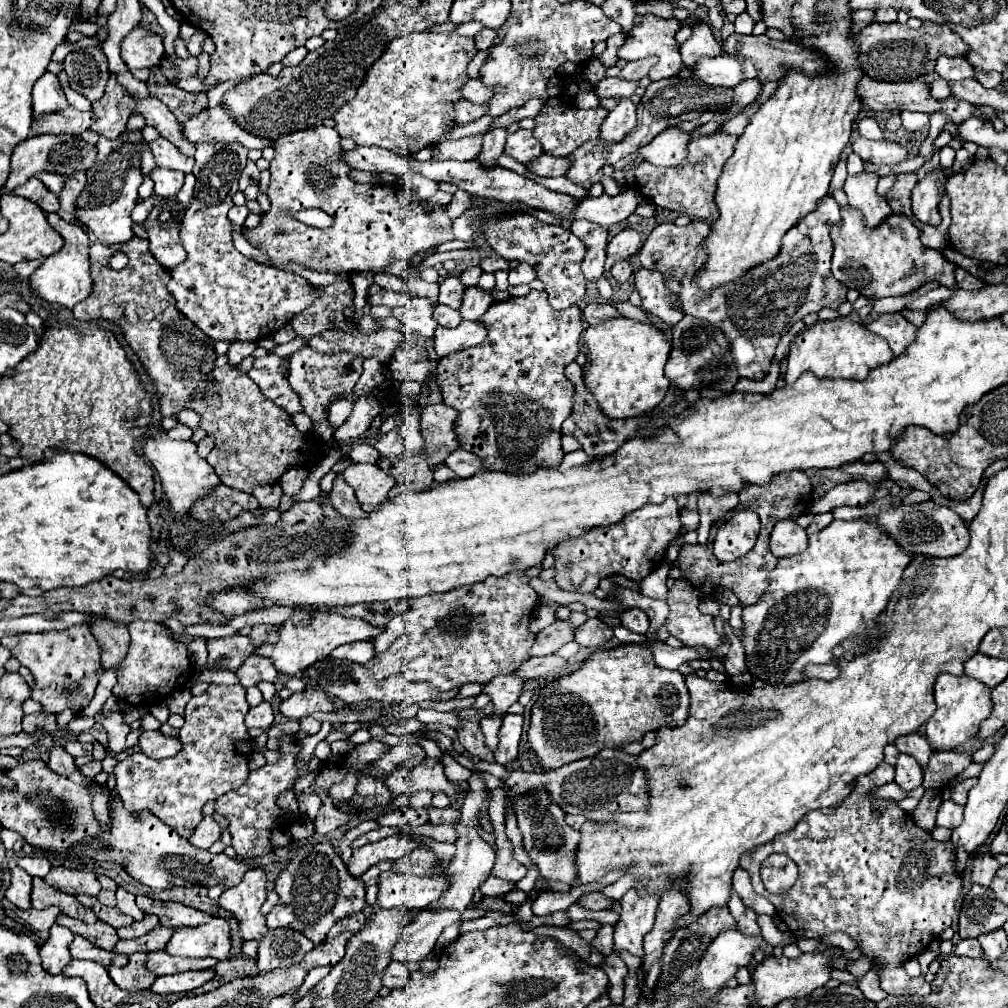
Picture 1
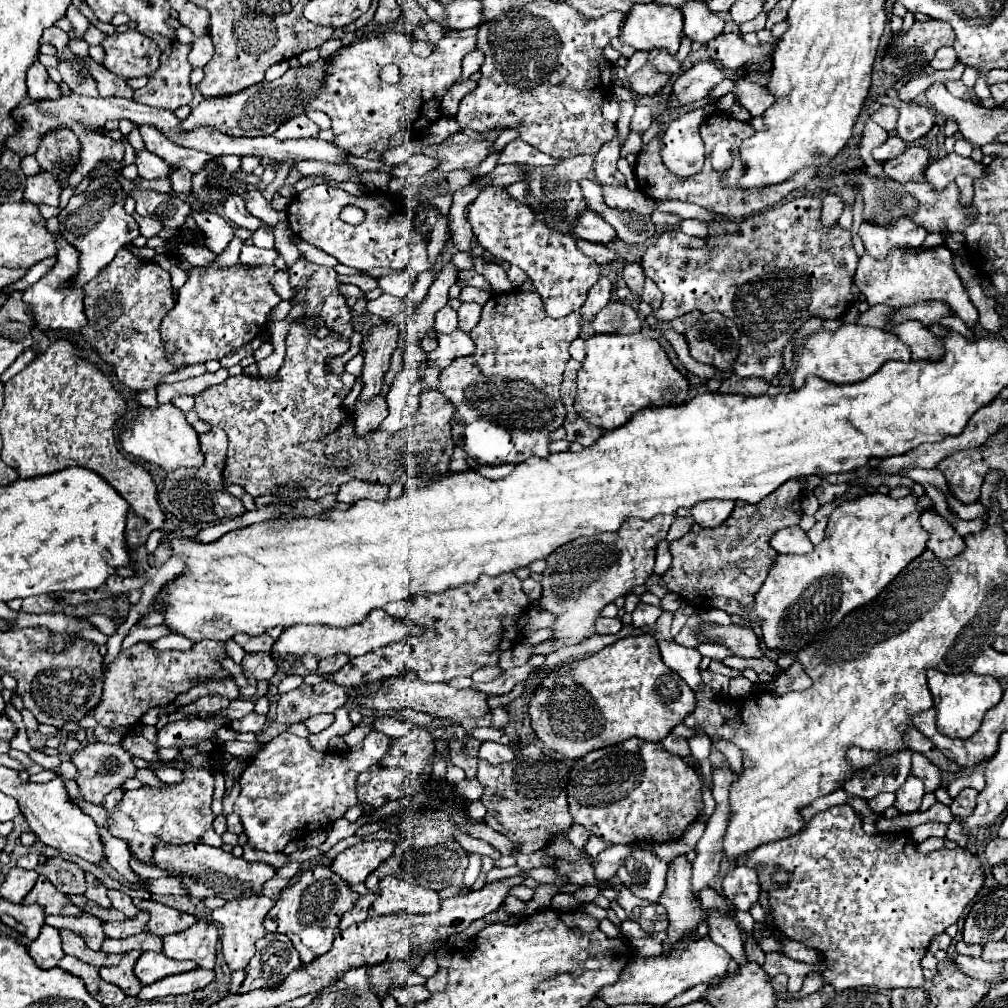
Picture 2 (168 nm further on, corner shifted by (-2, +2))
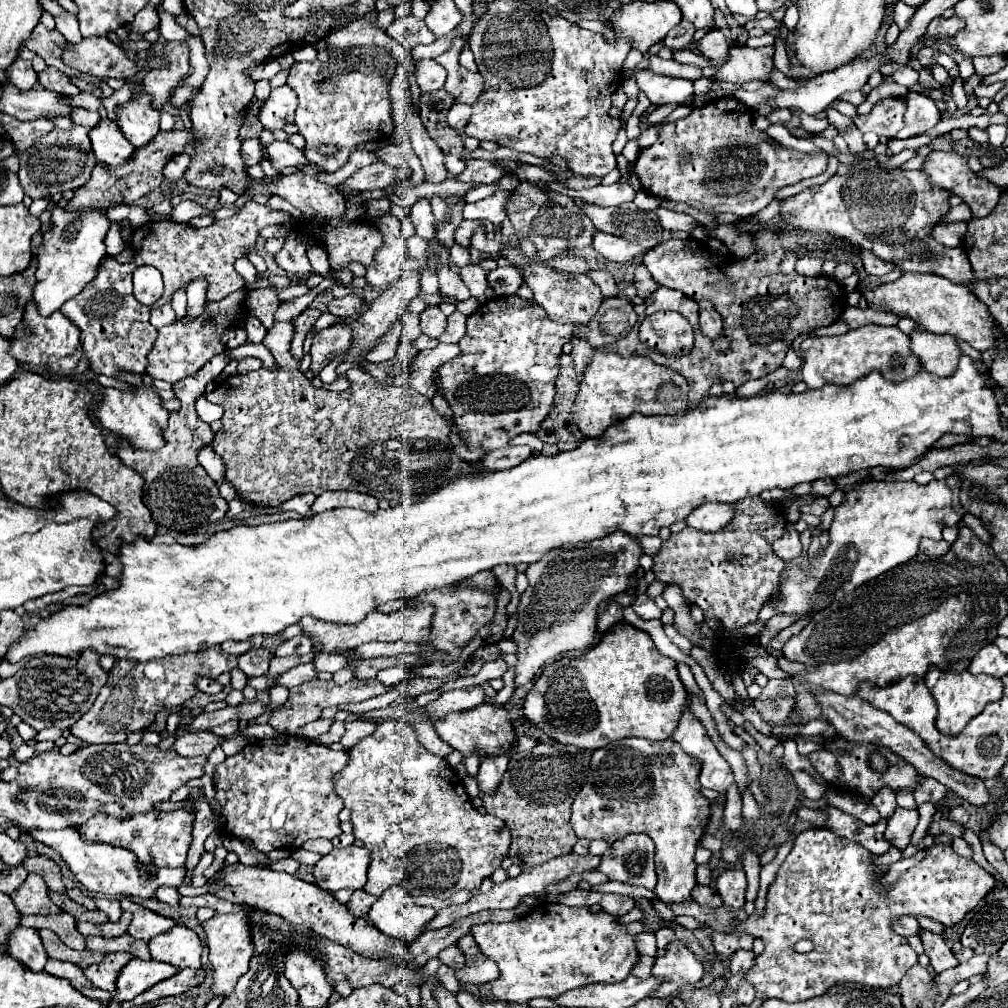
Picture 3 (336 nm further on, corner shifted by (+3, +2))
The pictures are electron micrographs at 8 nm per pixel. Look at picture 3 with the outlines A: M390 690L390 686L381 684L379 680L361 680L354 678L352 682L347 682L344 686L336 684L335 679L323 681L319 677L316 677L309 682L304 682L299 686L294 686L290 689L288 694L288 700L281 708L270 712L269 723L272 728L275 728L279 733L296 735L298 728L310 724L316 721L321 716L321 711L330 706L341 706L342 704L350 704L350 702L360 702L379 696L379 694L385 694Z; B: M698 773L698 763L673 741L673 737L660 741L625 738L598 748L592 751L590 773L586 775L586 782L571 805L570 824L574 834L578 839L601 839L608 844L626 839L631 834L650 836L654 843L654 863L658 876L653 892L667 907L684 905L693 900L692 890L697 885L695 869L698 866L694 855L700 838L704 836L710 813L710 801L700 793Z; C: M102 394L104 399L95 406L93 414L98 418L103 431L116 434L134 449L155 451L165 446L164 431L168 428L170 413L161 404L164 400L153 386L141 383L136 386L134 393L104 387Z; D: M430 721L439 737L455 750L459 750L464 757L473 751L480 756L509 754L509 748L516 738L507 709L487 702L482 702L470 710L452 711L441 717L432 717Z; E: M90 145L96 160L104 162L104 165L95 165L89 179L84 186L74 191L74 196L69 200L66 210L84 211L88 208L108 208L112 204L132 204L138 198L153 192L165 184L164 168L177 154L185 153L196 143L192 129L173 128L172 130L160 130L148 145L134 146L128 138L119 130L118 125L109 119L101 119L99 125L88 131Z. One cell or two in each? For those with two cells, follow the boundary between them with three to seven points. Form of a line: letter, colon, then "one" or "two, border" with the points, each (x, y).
A: one
B: one
C: one
D: one
E: two, border (138, 147), (135, 154), (124, 164), (104, 165)

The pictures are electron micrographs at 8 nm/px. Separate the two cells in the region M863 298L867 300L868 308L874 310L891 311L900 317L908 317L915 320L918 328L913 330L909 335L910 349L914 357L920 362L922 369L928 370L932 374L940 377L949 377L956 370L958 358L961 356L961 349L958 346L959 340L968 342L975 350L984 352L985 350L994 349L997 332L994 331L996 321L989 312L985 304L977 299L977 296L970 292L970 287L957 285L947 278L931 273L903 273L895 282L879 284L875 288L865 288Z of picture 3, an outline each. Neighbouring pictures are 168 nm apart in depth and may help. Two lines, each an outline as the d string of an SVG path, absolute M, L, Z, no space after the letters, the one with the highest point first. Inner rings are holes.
M903 273L895 282L879 284L875 288L865 288L863 290L863 298L867 300L868 308L891 311L894 314L900 315L900 317L912 318L921 330L956 337L958 340L968 342L968 344L979 352L984 352L991 348L994 349L994 346L996 346L994 342L997 337L997 332L994 331L996 321L991 317L987 306L982 304L981 300L978 300L977 296L970 292L969 286L964 287L963 285L954 284L950 280L947 280L947 278L938 276L938 274Z
M920 328L908 335L911 352L920 362L922 369L940 377L953 375L962 354L956 337Z

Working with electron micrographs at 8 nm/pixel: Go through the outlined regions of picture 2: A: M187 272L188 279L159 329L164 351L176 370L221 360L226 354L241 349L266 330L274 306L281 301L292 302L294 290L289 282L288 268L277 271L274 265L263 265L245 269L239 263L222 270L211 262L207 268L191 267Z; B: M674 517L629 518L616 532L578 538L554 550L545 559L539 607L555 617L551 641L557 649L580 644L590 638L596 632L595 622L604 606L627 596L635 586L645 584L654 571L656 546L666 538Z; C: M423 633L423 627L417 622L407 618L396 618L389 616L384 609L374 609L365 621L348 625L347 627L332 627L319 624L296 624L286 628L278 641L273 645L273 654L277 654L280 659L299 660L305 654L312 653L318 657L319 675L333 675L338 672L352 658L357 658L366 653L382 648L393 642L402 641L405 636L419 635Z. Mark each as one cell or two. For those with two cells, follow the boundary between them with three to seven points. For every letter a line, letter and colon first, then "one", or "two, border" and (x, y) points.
A: two, border (277, 271), (270, 278), (269, 285), (281, 300)
B: one
C: two, border (319, 659), (339, 653), (344, 653), (350, 659)

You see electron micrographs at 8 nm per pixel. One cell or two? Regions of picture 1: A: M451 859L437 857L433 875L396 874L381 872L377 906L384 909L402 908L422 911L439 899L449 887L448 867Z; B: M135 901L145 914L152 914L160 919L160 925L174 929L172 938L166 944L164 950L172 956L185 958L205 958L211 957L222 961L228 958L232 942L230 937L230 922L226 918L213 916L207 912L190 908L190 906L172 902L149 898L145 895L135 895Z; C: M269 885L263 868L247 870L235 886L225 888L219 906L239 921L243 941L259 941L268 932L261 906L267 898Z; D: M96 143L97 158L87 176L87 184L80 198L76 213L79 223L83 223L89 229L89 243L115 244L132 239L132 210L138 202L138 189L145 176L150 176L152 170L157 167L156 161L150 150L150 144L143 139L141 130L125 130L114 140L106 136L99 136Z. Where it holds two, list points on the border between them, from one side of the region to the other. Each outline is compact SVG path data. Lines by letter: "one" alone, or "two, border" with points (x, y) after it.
A: one
B: two, border (214, 917), (199, 925), (181, 926), (174, 929)
C: one
D: two, border (142, 138), (141, 145), (143, 148), (141, 150), (139, 166), (145, 175)

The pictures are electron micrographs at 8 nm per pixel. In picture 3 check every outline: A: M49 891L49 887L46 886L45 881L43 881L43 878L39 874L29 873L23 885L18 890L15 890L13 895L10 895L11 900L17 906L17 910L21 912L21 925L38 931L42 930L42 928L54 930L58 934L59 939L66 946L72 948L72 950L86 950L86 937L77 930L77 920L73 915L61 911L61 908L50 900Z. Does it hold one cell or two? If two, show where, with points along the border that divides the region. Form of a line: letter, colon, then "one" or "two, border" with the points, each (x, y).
A: two, border (62, 911), (52, 914), (22, 915)

